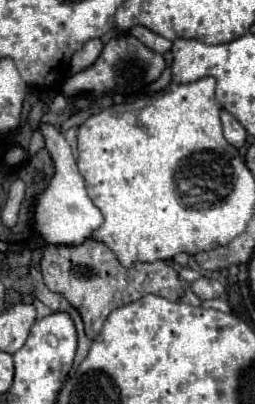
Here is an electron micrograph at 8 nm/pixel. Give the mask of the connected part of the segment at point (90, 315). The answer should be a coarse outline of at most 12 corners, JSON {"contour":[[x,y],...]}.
{"contour":[[48,244],[44,284],[88,338],[114,308],[184,292],[170,264],[124,268],[106,244]]}

